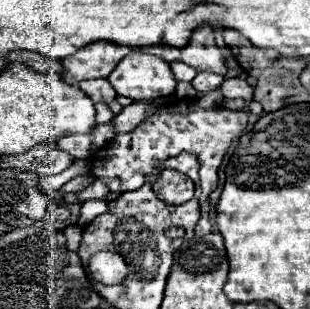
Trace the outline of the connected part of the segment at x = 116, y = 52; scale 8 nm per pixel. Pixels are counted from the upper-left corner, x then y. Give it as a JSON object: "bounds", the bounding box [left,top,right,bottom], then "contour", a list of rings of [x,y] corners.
{"bounds":[59,43,133,85],"contour":[[[89,43],[75,55],[59,61],[63,65],[61,77],[69,85],[77,85],[83,79],[109,77],[115,63],[119,63],[119,59],[123,59],[131,51],[133,47],[119,47],[115,43]]]}

